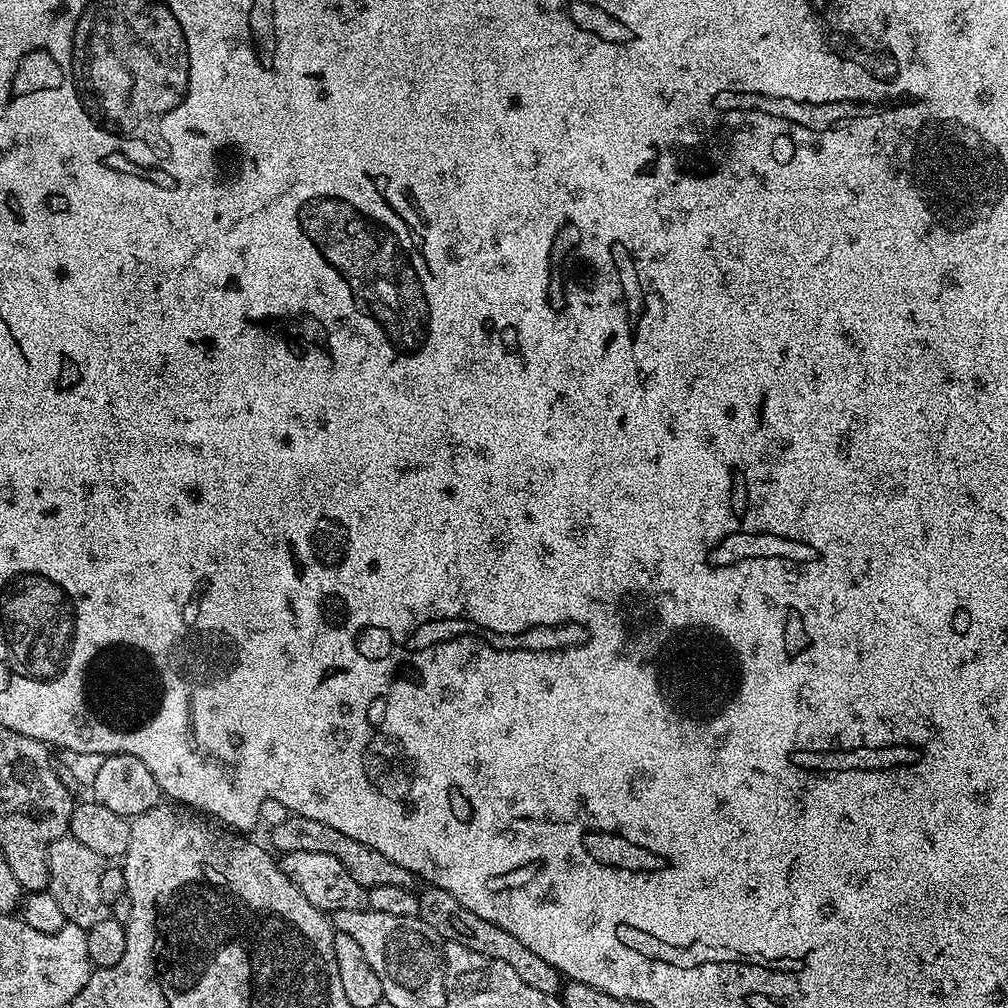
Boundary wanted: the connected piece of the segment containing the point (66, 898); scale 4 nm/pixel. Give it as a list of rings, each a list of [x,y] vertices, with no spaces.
[[[71,834],[58,838],[48,851],[50,882],[47,895],[52,895],[56,908],[65,917],[67,923],[77,924],[82,929],[89,929],[102,919],[101,879],[106,867],[105,857],[98,855],[90,846],[82,846]]]

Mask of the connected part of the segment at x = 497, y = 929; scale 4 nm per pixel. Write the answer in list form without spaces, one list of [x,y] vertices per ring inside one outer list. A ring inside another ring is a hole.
[[[431,886],[425,887],[423,890],[425,892],[419,893],[420,901],[418,902],[420,920],[426,922],[426,926],[430,926],[430,930],[437,932],[441,941],[458,942],[462,946],[466,946],[466,950],[475,950],[477,954],[486,954],[486,958],[506,962],[506,966],[514,969],[518,978],[522,978],[522,982],[526,982],[526,986],[534,986],[534,990],[542,990],[542,994],[555,996],[561,991],[560,971],[554,966],[550,966],[550,962],[538,958],[538,954],[534,954],[534,950],[522,946],[522,942],[518,942],[518,938],[514,938],[514,934],[506,934],[506,930],[502,930],[502,926],[494,926],[494,922],[486,922],[486,918],[474,914],[474,910],[466,910],[466,906],[462,906],[462,902],[458,902],[458,898],[454,898],[454,894],[450,894],[446,890]]]

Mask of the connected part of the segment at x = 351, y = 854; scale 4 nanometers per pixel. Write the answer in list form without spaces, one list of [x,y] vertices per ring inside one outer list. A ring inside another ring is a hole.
[[[290,814],[286,818],[286,822],[281,822],[278,826],[270,829],[270,836],[272,836],[273,844],[271,847],[280,854],[294,850],[307,850],[314,854],[330,854],[330,858],[338,858],[338,862],[342,862],[342,866],[346,866],[350,878],[354,878],[354,882],[358,882],[358,886],[363,888],[369,889],[374,886],[413,887],[414,877],[411,870],[398,866],[398,862],[386,858],[386,854],[378,854],[378,850],[370,850],[370,846],[350,838],[347,834],[341,834],[339,830],[334,830],[334,826],[326,826],[326,822],[317,822],[314,818]]]

